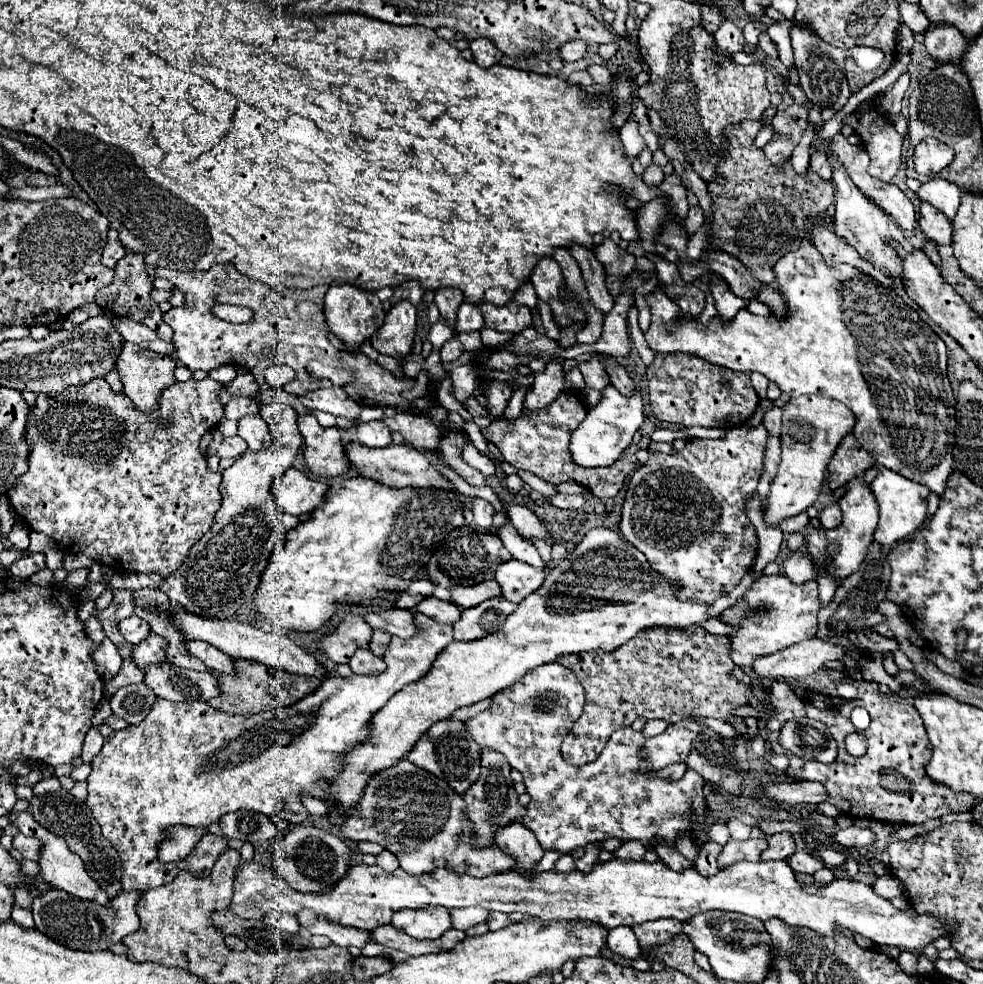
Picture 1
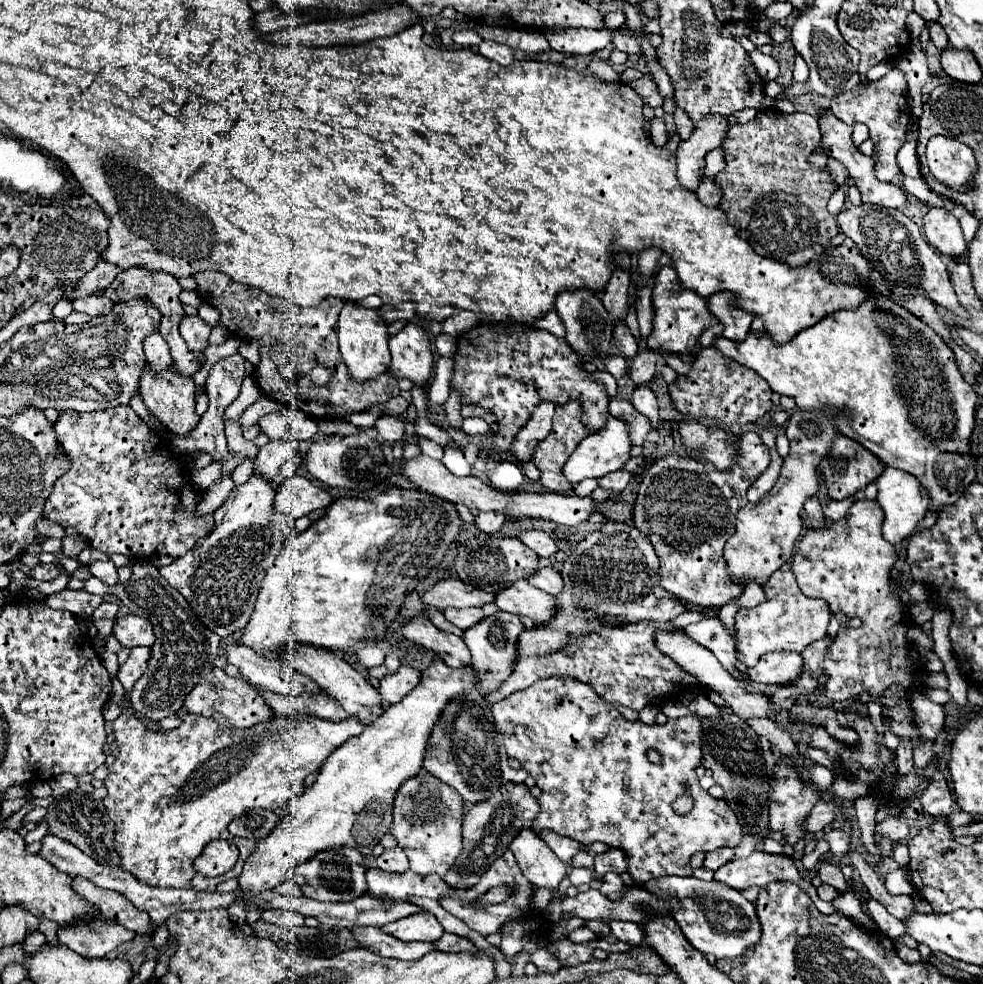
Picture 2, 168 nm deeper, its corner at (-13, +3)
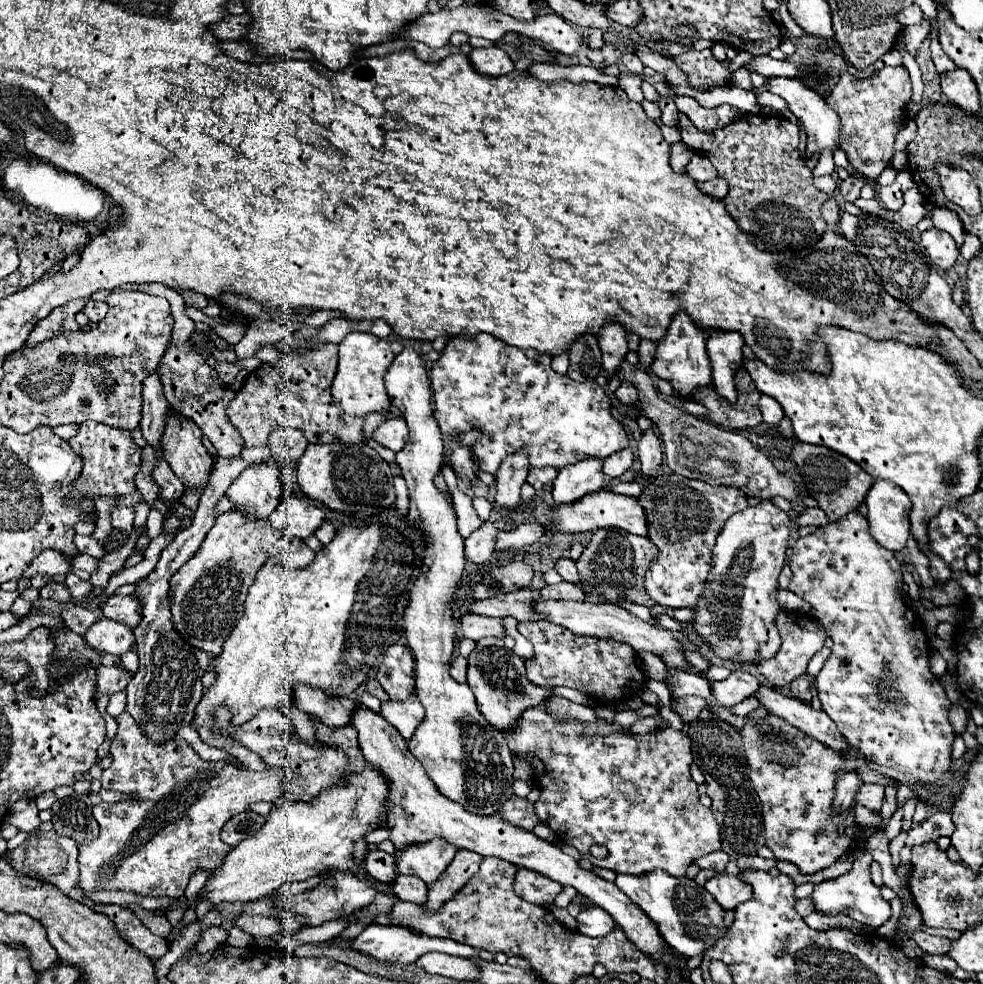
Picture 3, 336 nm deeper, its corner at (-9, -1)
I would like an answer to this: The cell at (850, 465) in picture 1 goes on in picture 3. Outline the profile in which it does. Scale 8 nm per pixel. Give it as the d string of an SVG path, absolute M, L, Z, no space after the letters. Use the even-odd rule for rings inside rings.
M799 443L791 451L791 459L797 463L799 473L803 475L805 485L809 489L809 495L819 501L819 507L827 513L829 521L837 521L839 517L847 515L849 511L855 511L863 503L863 499L873 483L873 477L869 473L865 473L855 461L851 461L849 457L835 453L833 449L827 449L827 447Z

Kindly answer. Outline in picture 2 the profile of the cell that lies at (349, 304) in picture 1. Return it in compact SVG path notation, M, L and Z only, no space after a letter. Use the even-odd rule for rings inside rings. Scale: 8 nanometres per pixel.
M345 303L343 311L337 321L337 335L339 335L339 351L343 357L343 363L347 365L349 375L355 381L369 381L387 371L391 363L391 353L389 353L389 333L387 325L383 325L379 311L377 309L365 309L357 307L353 303Z

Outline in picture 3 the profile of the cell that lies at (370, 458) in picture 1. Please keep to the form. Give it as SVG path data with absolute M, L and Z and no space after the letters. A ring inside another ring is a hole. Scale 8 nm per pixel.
M597 491L597 493L587 493L587 497L581 497L573 503L567 505L549 505L543 501L535 503L519 503L513 509L499 509L501 517L507 517L507 523L513 527L519 527L523 523L535 521L539 523L547 533L583 533L583 531L595 531L603 527L619 527L635 535L647 535L645 527L645 513L641 505L637 503L637 497L627 497L627 495L615 495L609 491Z

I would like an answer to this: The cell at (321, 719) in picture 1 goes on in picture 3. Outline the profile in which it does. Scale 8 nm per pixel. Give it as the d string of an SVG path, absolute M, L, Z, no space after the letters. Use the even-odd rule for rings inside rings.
M125 711L117 717L119 729L111 745L113 765L103 771L102 788L133 793L133 799L119 803L101 803L93 807L93 817L97 819L101 833L99 839L91 843L83 843L79 847L79 887L83 891L133 891L151 897L183 897L183 891L197 869L203 869L207 875L219 867L219 863L227 857L231 847L221 841L221 827L237 813L247 811L249 805L257 801L275 801L285 795L285 779L289 771L279 767L267 767L261 773L245 771L233 765L231 761L203 761L195 749L181 737L167 741L169 745L157 745L143 737L141 727L133 721L133 717Z

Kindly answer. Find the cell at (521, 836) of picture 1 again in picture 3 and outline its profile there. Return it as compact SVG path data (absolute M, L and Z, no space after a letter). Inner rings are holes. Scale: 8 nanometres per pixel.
M525 867L517 869L513 887L519 897L523 897L525 901L531 901L535 905L543 905L543 907L551 905L553 899L563 889L563 885L559 885L557 881L551 881L549 877L539 875L539 873L525 869Z

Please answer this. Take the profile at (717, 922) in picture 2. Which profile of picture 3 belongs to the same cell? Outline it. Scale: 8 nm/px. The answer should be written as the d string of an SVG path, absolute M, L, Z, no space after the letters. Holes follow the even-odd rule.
M661 869L645 873L643 877L627 877L617 875L615 885L633 901L637 903L655 923L659 925L659 933L663 939L685 957L695 957L705 953L717 945L717 941L725 935L725 909L715 901L705 887L697 885L689 877L671 877Z

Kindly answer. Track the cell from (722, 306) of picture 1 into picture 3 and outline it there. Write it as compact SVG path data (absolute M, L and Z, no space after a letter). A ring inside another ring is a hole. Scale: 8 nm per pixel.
M709 329L707 351L713 367L713 385L719 395L727 397L727 401L735 401L733 375L743 361L741 347L743 347L743 337L737 331L725 333L719 329Z

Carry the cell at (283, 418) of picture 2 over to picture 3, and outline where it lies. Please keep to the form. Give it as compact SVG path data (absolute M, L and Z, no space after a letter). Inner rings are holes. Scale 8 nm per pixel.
M273 429L267 437L267 447L271 449L273 457L279 457L281 461L297 461L305 449L307 449L309 441L305 439L305 433L301 429Z

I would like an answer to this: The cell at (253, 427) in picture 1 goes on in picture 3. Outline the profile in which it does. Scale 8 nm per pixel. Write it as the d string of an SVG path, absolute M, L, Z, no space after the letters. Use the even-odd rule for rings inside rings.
M275 459L249 465L227 489L227 497L237 509L259 519L267 519L271 515L281 495L281 465Z

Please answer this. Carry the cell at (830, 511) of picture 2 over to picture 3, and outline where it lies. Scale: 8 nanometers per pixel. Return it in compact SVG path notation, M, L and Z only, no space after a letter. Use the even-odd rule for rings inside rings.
M815 507L815 509L805 509L805 511L799 515L797 523L799 523L799 525L815 525L815 527L823 527L823 525L829 523L829 519L827 519L827 515L823 513L823 509Z

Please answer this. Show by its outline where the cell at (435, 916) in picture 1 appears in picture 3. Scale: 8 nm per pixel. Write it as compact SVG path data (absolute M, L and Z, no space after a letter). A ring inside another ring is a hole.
M367 925L357 937L355 937L355 949L359 949L361 953L367 953L379 961L399 961L399 963L415 963L421 955L429 953L429 951L441 951L441 953L449 953L449 955L471 958L479 957L478 951L473 947L457 943L453 939L443 939L443 937L429 937L425 933L415 933L413 929L407 927L399 927L399 925Z

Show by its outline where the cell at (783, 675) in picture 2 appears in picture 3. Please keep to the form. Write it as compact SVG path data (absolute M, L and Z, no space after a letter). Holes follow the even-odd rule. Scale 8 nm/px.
M737 669L725 681L715 681L715 685L711 685L711 691L721 705L733 707L739 701L743 701L745 697L753 695L759 687L761 687L761 683L755 675Z

